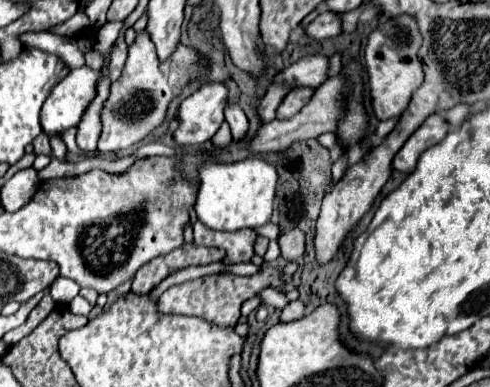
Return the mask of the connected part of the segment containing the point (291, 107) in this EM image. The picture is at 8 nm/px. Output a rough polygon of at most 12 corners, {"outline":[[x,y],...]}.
{"outline":[[291,89],[277,119],[291,119],[309,103],[313,89]]}

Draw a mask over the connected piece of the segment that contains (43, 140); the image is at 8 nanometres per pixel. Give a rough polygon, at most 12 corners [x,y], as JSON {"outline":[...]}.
{"outline":[[39,134],[32,142],[35,153],[52,156],[48,136]]}

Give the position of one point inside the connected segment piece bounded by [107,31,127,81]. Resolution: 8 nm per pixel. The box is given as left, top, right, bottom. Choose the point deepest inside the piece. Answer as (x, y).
(117, 59)

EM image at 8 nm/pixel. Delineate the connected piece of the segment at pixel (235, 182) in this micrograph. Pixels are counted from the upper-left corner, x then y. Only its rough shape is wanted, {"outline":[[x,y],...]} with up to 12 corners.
{"outline":[[259,157],[199,167],[213,231],[271,221],[277,171]]}

